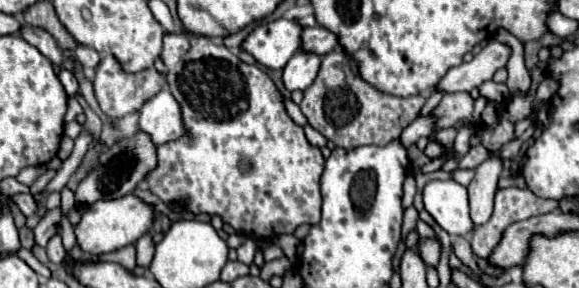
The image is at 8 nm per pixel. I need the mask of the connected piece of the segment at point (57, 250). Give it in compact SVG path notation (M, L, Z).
M55 235L55 237L49 241L49 245L47 245L47 257L49 257L51 263L61 263L61 261L63 261L65 249L63 249L63 245L61 245L61 237L59 237L59 235Z

